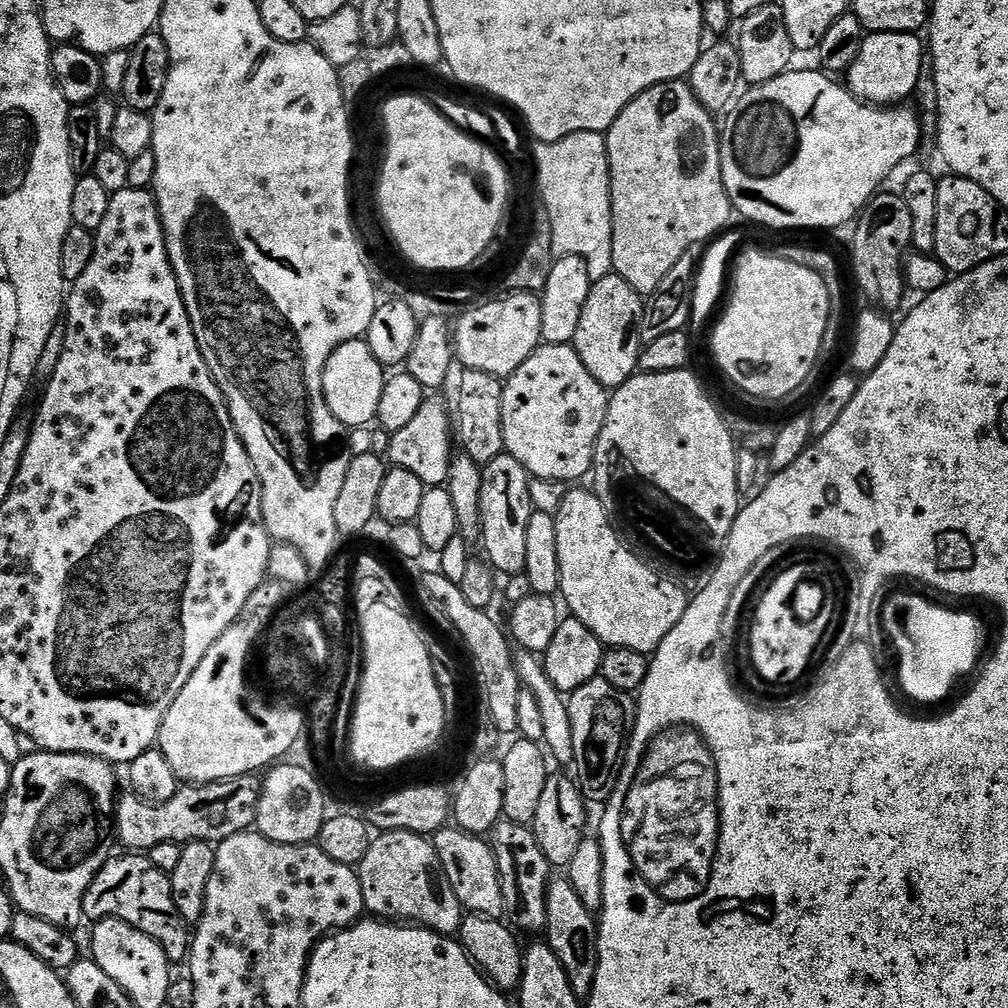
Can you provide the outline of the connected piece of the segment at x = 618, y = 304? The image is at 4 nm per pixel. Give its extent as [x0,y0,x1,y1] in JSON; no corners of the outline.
[574,274,645,389]

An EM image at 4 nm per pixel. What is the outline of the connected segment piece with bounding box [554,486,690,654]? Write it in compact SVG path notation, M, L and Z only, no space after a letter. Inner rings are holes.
M576 486L560 500L560 509L555 509L556 530L558 532L558 570L560 571L559 595L568 603L567 611L578 617L583 624L590 626L594 634L609 649L625 648L651 654L657 646L678 626L682 614L686 614L689 593L679 588L675 579L661 574L651 564L645 562L621 540L610 518L596 497L595 491L584 486Z

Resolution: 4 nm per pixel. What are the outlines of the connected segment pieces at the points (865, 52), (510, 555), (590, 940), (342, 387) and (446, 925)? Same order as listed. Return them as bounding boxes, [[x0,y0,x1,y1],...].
[[846,32,926,106],[478,454,534,578],[546,878,598,998],[322,339,386,430],[358,832,466,937]]

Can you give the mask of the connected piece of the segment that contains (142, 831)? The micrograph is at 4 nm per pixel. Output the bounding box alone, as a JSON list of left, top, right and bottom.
[114,775,261,850]

